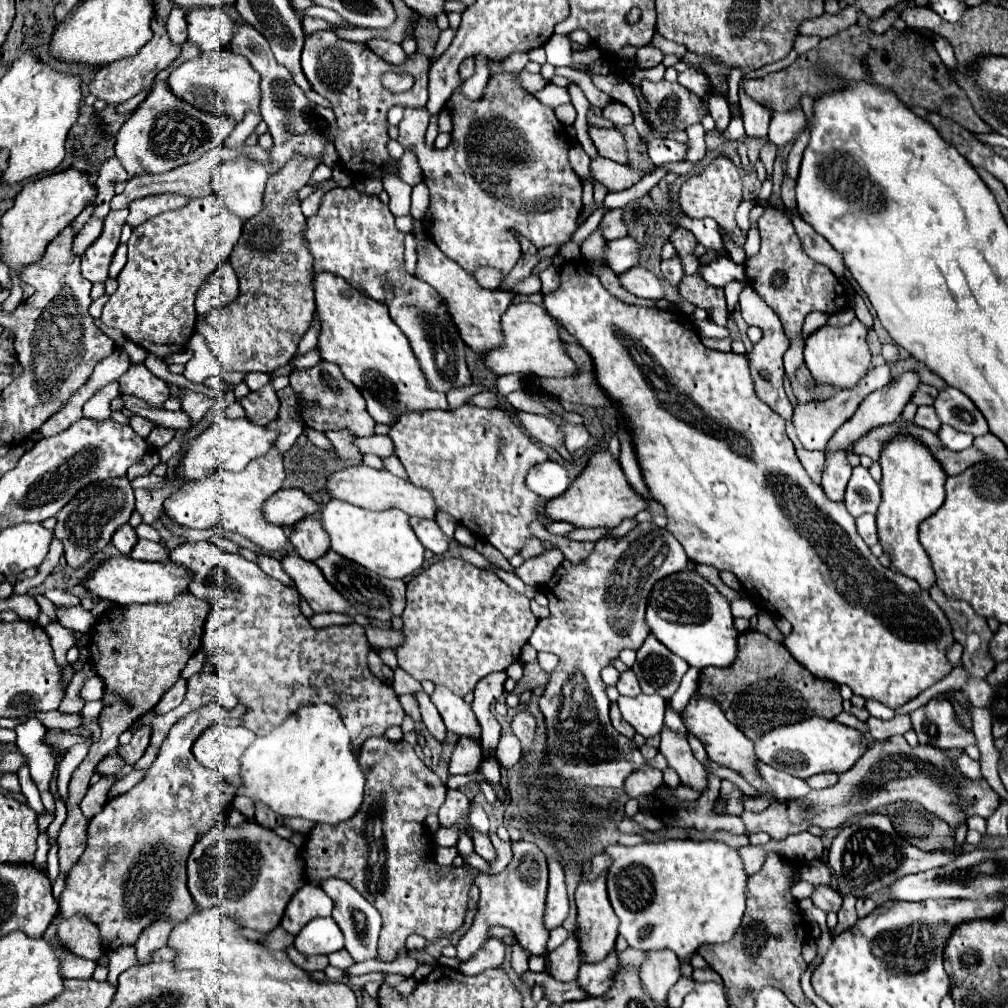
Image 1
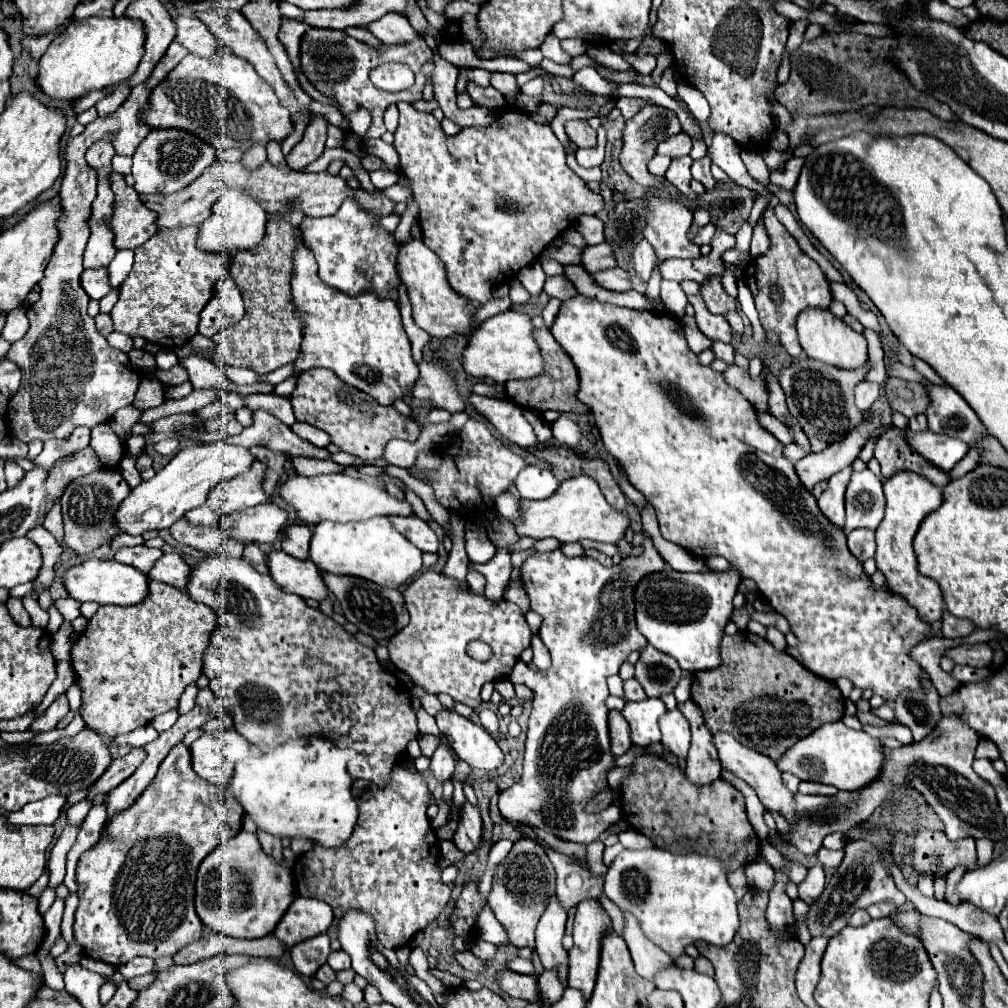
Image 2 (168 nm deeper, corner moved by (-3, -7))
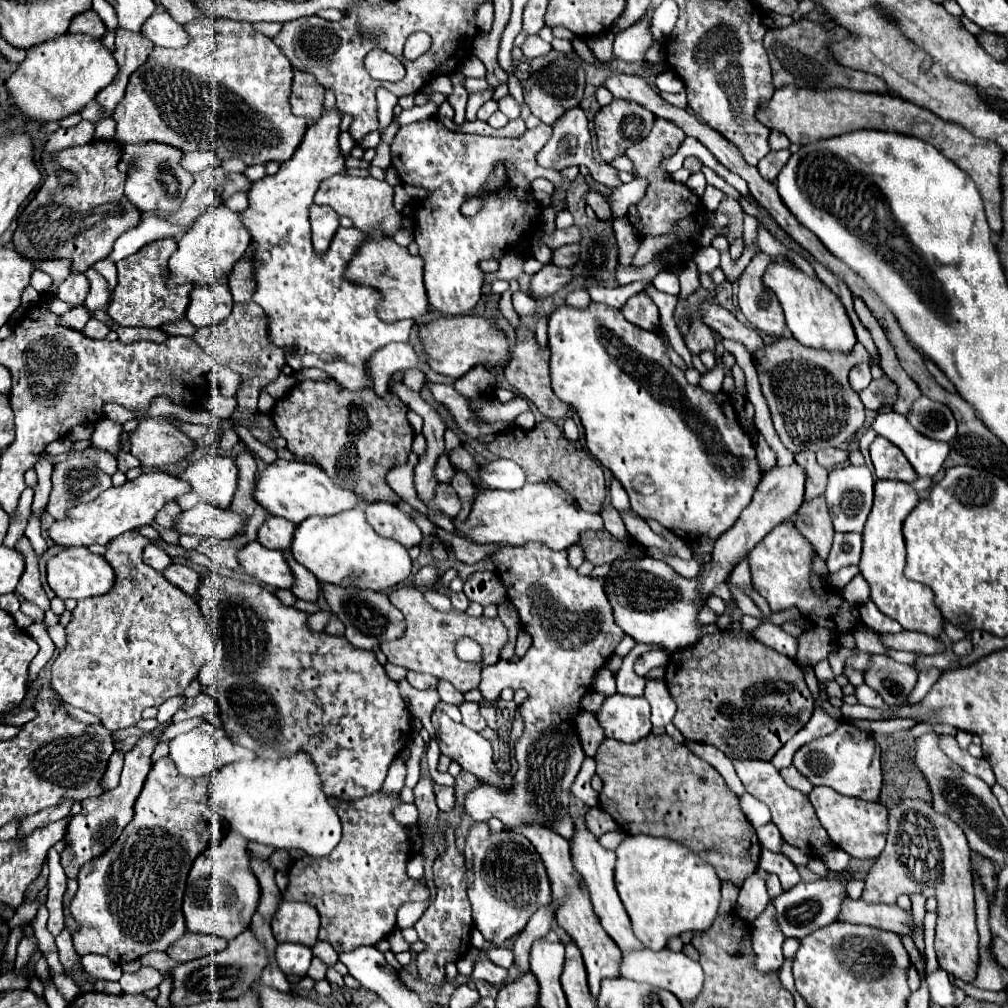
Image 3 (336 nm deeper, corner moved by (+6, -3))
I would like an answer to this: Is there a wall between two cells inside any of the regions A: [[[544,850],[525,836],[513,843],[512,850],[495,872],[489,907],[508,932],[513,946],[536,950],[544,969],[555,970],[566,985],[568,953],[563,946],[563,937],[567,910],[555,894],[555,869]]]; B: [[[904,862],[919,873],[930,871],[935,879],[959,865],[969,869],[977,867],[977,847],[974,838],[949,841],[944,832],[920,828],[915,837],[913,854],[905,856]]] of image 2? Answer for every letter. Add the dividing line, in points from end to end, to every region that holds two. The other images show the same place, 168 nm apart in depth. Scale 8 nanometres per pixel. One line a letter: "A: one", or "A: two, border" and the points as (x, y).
A: two, border (554, 893), (546, 903), (536, 923), (534, 929), (535, 949)
B: one

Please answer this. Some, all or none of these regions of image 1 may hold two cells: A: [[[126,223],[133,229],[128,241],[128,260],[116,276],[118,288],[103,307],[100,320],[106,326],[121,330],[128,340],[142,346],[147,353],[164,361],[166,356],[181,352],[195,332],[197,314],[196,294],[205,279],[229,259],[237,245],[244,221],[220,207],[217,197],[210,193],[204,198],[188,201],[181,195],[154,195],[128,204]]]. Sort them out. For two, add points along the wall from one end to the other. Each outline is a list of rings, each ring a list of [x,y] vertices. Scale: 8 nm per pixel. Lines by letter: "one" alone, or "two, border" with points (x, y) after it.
A: two, border (188, 201), (180, 207), (164, 211), (146, 219), (133, 229)

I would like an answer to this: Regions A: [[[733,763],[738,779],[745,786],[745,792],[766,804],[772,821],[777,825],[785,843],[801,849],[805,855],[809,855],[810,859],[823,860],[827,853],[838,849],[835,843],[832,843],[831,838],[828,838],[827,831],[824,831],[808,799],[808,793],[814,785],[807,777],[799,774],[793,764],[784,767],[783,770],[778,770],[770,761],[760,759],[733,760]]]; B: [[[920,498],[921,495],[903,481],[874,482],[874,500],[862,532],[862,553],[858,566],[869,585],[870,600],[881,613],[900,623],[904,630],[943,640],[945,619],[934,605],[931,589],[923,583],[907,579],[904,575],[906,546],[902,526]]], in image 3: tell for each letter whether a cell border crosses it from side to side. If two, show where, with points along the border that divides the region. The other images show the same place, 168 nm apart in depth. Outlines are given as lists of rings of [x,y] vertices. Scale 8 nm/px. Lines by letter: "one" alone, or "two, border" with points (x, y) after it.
A: two, border (779, 770), (780, 776), (788, 784), (807, 795)
B: one

